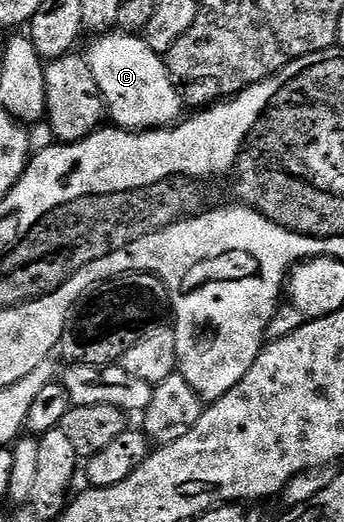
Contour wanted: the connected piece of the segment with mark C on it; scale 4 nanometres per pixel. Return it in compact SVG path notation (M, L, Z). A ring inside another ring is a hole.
M109 30L98 36L101 37L87 51L87 59L105 99L108 119L116 127L130 130L152 130L176 125L183 116L183 96L169 75L168 63L159 53L151 50L140 35L124 30Z

